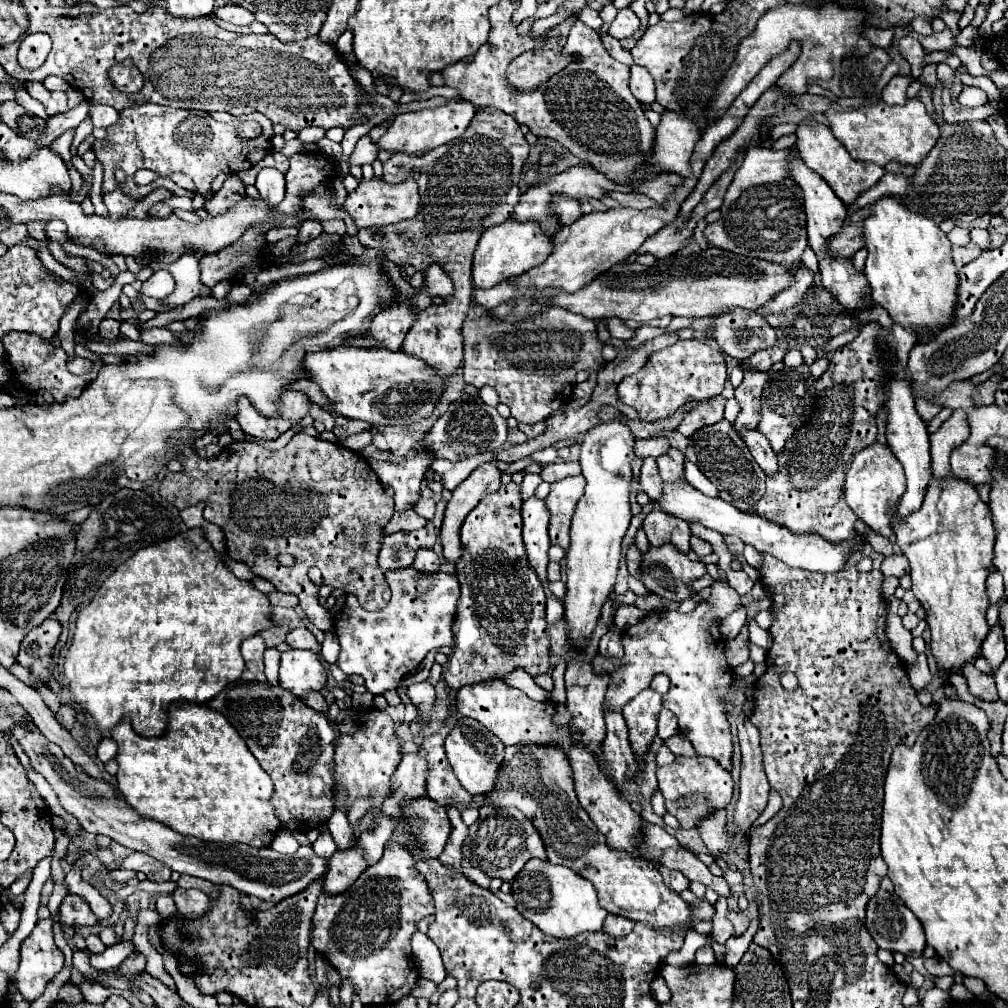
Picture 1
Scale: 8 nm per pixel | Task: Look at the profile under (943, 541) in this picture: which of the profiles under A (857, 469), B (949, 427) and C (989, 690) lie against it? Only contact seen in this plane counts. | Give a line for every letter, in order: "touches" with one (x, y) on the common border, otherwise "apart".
A: touches (889, 518)
B: touches (939, 476)
C: touches (964, 665)

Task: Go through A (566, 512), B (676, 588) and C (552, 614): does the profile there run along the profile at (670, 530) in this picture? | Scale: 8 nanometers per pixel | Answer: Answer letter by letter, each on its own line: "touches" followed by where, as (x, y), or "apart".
A: apart
B: touches (672, 542)
C: apart

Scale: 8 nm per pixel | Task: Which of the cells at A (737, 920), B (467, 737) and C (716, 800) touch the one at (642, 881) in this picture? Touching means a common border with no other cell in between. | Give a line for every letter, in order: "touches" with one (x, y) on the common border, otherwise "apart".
A: apart
B: touches (496, 778)
C: apart

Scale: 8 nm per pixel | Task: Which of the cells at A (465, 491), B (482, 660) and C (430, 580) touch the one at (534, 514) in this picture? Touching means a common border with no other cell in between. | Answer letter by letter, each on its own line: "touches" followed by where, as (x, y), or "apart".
A: apart
B: touches (525, 545)
C: apart

